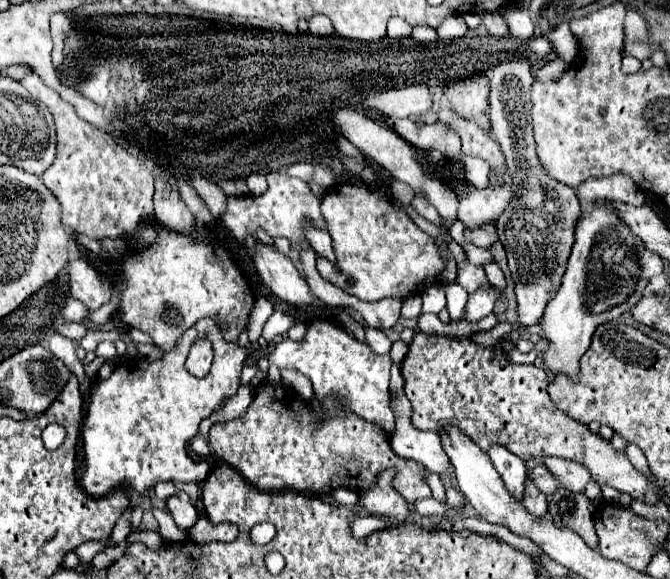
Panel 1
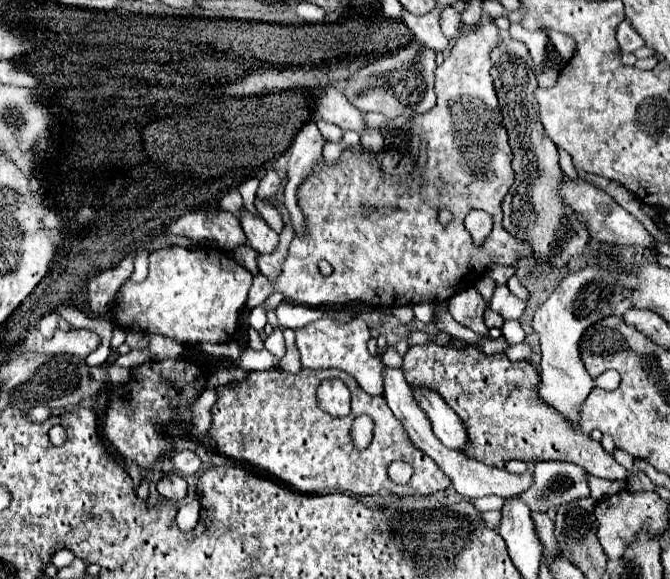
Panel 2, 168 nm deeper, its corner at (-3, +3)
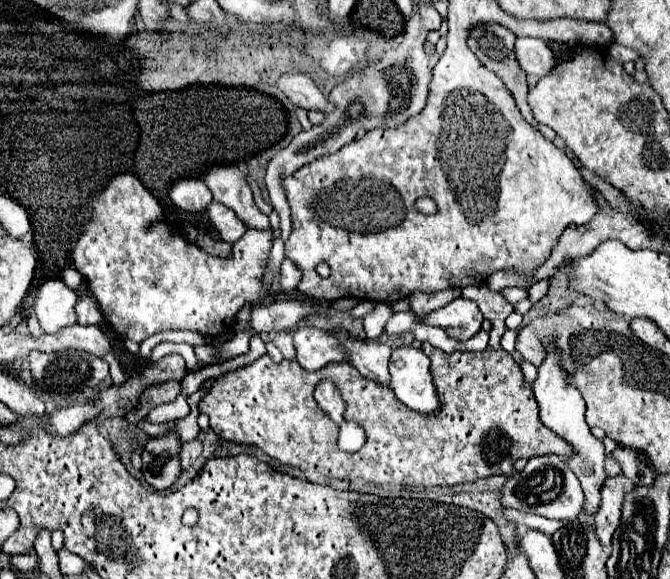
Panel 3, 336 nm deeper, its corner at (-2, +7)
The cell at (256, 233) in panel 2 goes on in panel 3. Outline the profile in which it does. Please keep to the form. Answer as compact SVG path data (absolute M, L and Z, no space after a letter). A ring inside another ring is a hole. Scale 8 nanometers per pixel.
M214 167L214 171L204 175L204 183L210 187L212 197L232 209L246 227L260 231L270 229L268 215L264 215L254 203L244 171L238 167Z

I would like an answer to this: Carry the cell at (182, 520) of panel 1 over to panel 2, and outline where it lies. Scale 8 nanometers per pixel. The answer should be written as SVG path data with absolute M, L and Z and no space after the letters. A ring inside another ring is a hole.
M165 473L161 481L157 481L157 491L169 501L183 501L187 495L187 483L177 473Z

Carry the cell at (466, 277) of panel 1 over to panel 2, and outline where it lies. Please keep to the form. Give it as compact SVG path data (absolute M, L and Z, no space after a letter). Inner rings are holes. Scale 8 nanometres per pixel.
M497 285L491 299L491 309L499 313L503 319L519 319L525 309L525 303L517 299L505 285Z

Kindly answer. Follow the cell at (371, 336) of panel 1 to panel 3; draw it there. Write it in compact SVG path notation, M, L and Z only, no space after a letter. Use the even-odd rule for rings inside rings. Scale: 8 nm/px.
M376 303L374 311L364 317L364 331L368 339L378 339L384 333L388 319L392 317L392 307L386 303Z

